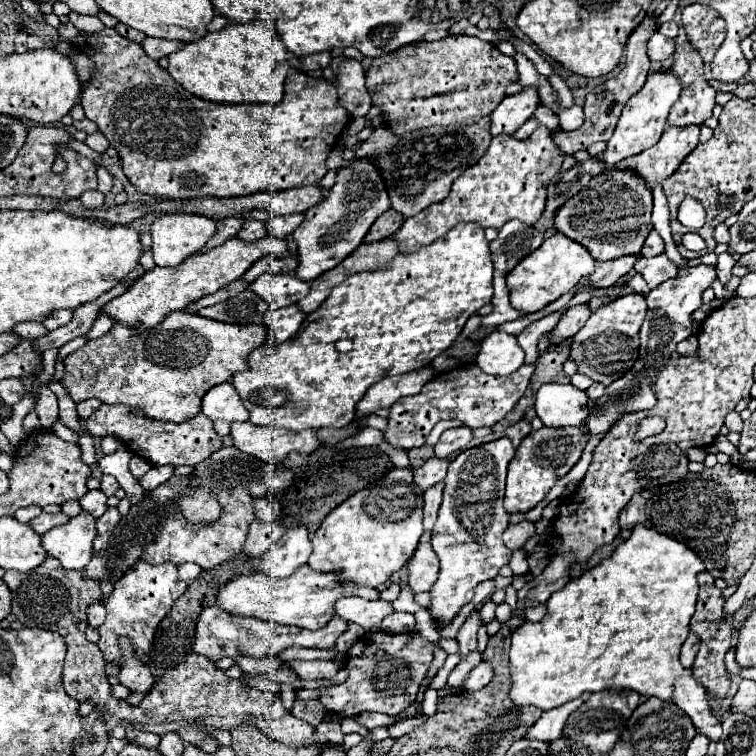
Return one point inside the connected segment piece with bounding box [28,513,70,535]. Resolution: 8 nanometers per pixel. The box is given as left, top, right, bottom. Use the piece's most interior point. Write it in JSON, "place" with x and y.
{"place":[42,523]}

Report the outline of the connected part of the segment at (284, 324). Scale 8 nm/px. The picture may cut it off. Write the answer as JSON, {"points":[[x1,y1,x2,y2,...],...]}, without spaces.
{"points":[[294,303,290,307,282,307,276,311,268,311,266,313,266,325,272,331,272,341,274,343,284,343,290,337,294,337,304,321,304,313,300,311,300,307]]}

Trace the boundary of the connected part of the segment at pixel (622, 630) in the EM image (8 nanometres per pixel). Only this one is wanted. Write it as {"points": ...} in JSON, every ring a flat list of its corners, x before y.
{"points":[[636,525,632,529,632,537,620,543,610,557,602,559,594,569,552,593,548,599,548,613,542,621,526,621,514,629,510,647,510,699,520,707,534,705,548,711,578,699,584,691,596,693,626,687,646,697,654,695,662,701,674,701,682,711,686,711,698,733,718,743,722,739,722,725,706,699,706,689,696,683,692,671,684,669,678,659,680,647,690,633,690,619,696,607,696,575,704,569,702,559,684,543,668,535,660,535,644,525]]}

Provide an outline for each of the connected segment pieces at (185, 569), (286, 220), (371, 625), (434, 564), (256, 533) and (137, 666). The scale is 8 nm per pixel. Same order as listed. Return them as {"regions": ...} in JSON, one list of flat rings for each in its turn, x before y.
{"regions":[[[184,563,182,567,178,565,178,571,180,571,180,577,186,581,186,583,192,583,198,575,200,575,200,567,198,565,194,565,194,563]],[[294,213,286,217,272,217,268,221,268,233,276,239,284,239,288,233,292,233,302,223,302,219,304,219,302,213]],[[342,597,336,605,336,615,340,615,346,621,354,621,362,625,366,631,380,629,380,623,384,617,394,613,392,603,382,599,360,599,360,597]],[[418,545,414,557,408,563,408,585,412,593,430,591,438,579,438,557,432,545]],[[254,519,248,527,244,553,248,553,250,557,254,557,258,561,262,557,262,553,266,553,269,547,276,543,284,533,285,528,278,523,264,523,264,521]],[[128,639,122,641,122,651,124,651,124,665,118,673,118,679,122,685,126,685,130,691,140,691,140,693,148,693,150,687,154,685,154,679,150,675,150,669,144,663,138,663,136,657,132,655,132,645]]]}

